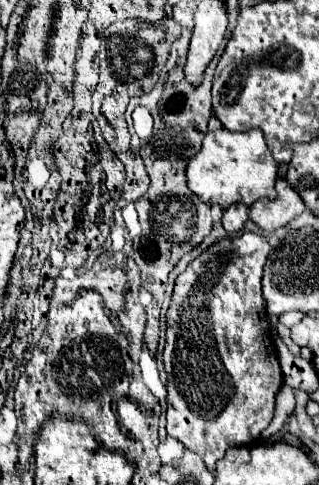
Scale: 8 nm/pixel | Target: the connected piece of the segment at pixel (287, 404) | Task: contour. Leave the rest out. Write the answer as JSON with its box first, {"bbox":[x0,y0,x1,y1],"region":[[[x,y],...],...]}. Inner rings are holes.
{"bbox":[262,386,295,440],"region":[[[282,386],[280,392],[276,394],[274,418],[272,418],[270,426],[262,432],[262,440],[268,440],[272,434],[276,434],[276,432],[284,426],[288,416],[293,413],[294,408],[295,397],[294,394],[292,394],[292,388]]]}

